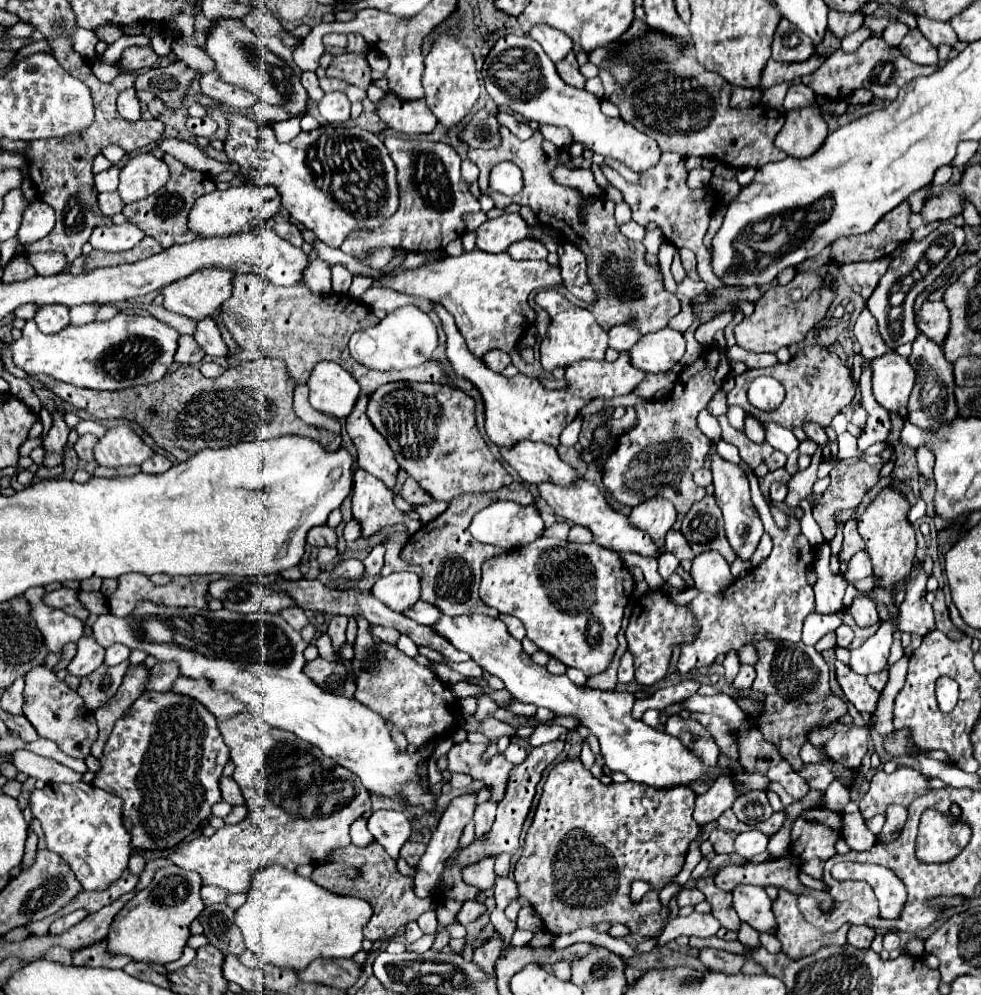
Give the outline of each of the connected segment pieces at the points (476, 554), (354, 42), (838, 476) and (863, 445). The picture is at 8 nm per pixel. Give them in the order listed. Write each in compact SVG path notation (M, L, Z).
M513 481L509 487L505 489L499 489L495 493L479 493L479 495L461 495L461 497L455 497L451 503L449 503L449 509L439 515L437 519L433 519L431 523L425 523L415 535L409 537L409 543L407 547L403 549L401 553L401 559L403 561L413 561L415 565L421 565L423 569L423 577L421 577L421 599L427 601L427 603L433 603L437 609L441 609L441 613L445 615L465 615L465 613L485 613L489 617L497 617L497 611L487 607L481 597L479 597L479 583L481 583L481 565L495 557L495 555L501 555L501 553L509 553L509 549L499 549L495 545L487 545L487 543L479 543L471 537L469 533L469 523L473 519L475 513L479 513L481 509L485 509L491 501L515 501L519 505L531 505L535 499L531 495L531 491L527 489L527 485L523 481Z
M349 35L347 53L335 55L333 63L327 67L327 77L337 77L349 81L355 87L367 89L371 83L371 69L367 59L361 55L365 41L361 35Z
M887 443L885 449L879 453L881 461L875 463L875 465L867 465L867 463L859 461L859 463L853 463L853 465L839 465L839 467L833 467L833 469L831 469L831 473L829 473L831 485L827 487L827 491L823 493L823 497L819 499L819 503L813 507L813 517L815 517L815 521L819 523L819 527L821 527L821 531L823 531L825 543L831 543L833 537L837 535L837 527L839 527L839 523L837 523L837 513L839 513L839 511L853 511L853 509L857 509L857 507L861 505L865 493L879 483L879 479L881 479L879 471L881 471L881 467L891 459L891 451L893 451L893 447Z
M863 359L861 365L863 365L863 373L859 379L861 405L869 417L867 417L867 423L865 423L863 433L859 437L859 451L865 451L873 443L885 443L889 439L891 421L889 421L889 411L881 409L881 405L877 405L877 401L871 393L871 369L867 367L869 363Z

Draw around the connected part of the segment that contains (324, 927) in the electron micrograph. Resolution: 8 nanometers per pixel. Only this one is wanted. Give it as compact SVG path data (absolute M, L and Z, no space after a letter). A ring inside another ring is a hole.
M267 865L255 873L247 901L235 911L235 925L247 949L251 949L261 963L303 971L319 957L351 959L359 953L365 939L363 927L371 915L373 907L365 899L341 897L317 887L309 877L301 877L281 865Z

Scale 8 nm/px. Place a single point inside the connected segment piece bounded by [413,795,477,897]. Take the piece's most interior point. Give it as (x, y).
(445, 838)

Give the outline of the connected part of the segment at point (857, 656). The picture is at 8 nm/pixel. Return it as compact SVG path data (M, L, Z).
M875 589L873 593L875 593L877 603L885 603L893 621L883 621L879 631L873 637L869 637L859 649L851 651L851 669L859 675L879 673L887 667L889 647L891 647L891 641L893 641L893 629L897 629L897 625L899 625L897 607L893 607L895 593L881 593L879 589Z

